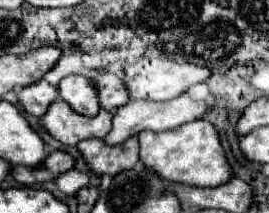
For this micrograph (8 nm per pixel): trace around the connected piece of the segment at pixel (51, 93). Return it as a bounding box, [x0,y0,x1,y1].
[18,79,58,117]

